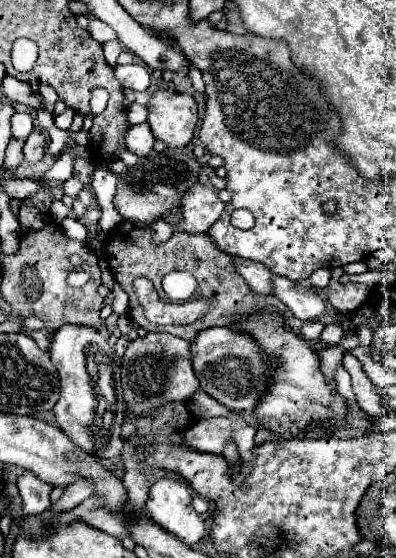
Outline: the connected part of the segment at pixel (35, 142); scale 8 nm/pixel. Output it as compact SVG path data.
M32 131L30 137L26 139L26 145L24 145L24 157L30 161L30 163L36 163L44 157L44 151L46 151L46 137L44 133L40 131Z

